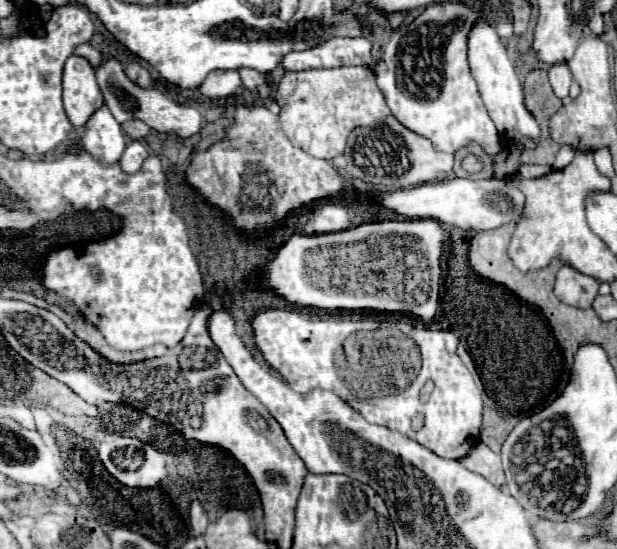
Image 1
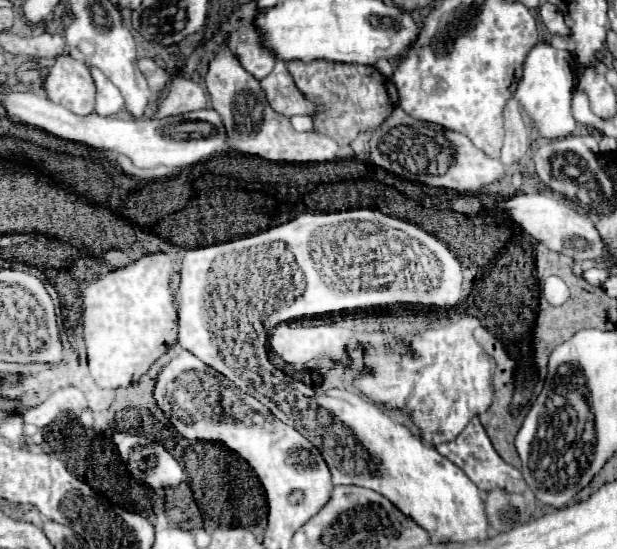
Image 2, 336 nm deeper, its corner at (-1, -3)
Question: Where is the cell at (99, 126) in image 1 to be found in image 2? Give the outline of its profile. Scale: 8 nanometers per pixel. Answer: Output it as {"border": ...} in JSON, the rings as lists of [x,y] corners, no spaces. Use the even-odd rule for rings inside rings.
{"border":[[[92,67],[92,77],[94,77],[96,89],[98,89],[98,93],[96,93],[96,113],[102,115],[102,117],[116,115],[124,107],[124,99],[120,95],[120,91],[96,67]]]}

